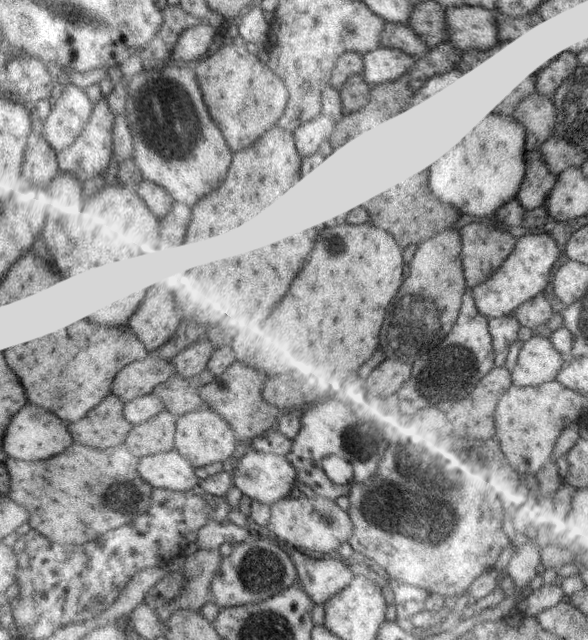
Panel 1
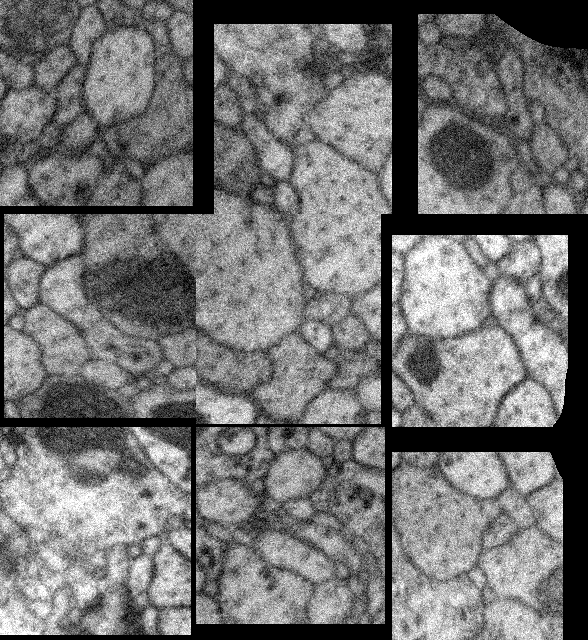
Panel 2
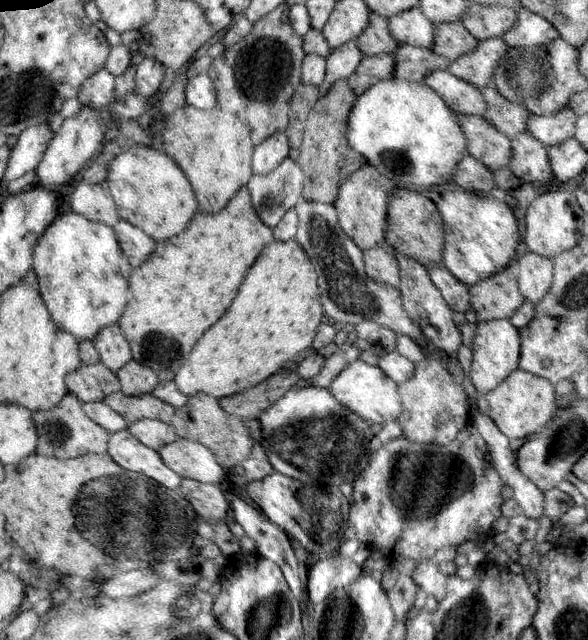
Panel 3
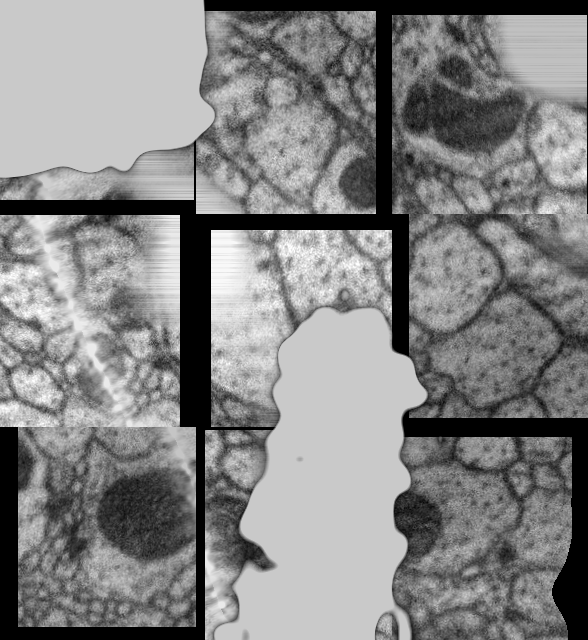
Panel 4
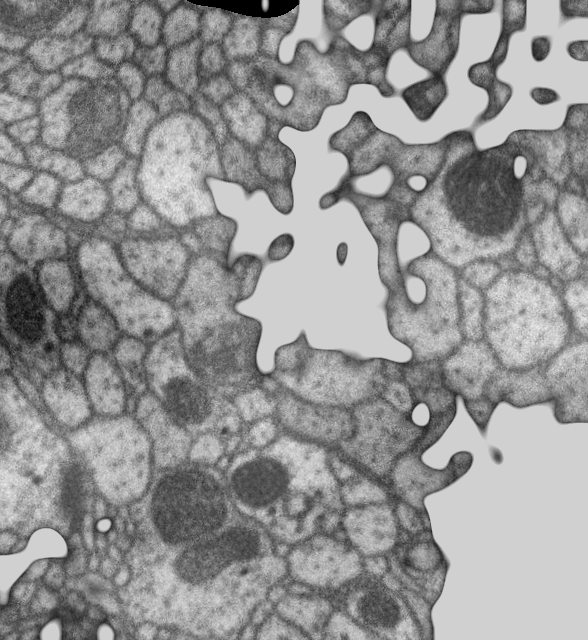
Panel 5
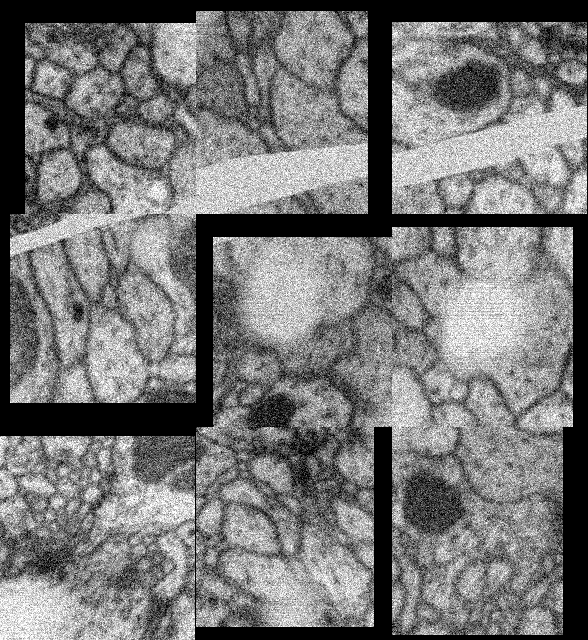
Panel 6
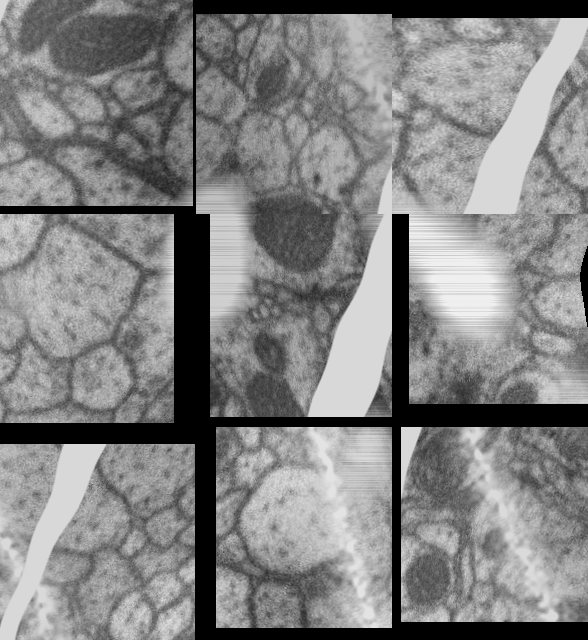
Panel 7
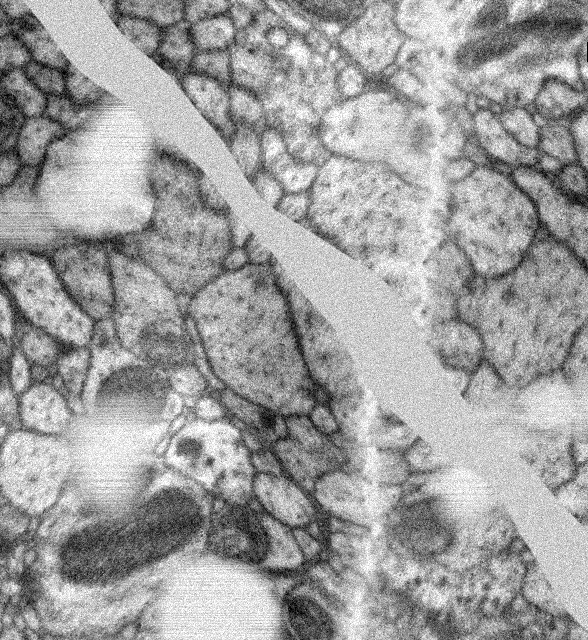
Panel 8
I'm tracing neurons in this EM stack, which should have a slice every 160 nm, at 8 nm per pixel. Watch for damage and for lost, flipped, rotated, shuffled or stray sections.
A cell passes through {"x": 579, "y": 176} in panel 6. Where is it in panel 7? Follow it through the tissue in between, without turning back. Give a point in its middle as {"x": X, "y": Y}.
{"x": 150, "y": 123}

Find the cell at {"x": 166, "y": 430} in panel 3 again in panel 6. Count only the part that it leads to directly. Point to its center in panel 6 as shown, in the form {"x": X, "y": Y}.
{"x": 456, "y": 421}

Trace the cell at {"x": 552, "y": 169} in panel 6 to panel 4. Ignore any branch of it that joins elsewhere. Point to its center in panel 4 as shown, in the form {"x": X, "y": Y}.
{"x": 444, "y": 210}

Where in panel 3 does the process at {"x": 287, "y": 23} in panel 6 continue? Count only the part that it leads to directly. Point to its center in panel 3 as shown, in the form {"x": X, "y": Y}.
{"x": 212, "y": 154}

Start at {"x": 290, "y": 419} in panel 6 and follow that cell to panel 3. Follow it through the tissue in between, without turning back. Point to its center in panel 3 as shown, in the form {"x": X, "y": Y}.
{"x": 368, "y": 392}

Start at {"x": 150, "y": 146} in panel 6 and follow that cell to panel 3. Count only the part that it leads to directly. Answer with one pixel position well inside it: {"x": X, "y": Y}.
{"x": 413, "y": 225}

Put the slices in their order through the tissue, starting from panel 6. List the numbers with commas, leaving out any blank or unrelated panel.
6, 2, 5, 1, 8, 4, 7, 3

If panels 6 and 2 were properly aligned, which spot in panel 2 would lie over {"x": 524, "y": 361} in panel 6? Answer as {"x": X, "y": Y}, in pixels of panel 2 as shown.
{"x": 462, "y": 399}

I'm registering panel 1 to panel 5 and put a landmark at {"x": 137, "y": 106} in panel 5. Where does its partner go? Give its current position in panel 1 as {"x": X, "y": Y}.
{"x": 535, "y": 95}

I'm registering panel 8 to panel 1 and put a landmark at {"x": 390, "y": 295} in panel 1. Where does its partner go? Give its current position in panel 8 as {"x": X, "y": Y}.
{"x": 197, "y": 324}

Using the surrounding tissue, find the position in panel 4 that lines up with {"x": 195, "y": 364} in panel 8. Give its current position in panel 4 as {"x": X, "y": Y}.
{"x": 163, "y": 337}

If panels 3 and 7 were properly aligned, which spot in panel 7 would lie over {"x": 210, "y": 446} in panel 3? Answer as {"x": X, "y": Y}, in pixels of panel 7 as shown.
{"x": 107, "y": 610}

